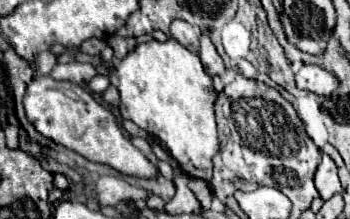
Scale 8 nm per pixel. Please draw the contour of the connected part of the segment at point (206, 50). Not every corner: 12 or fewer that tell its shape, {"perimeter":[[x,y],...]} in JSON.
{"perimeter":[[209,30],[201,32],[199,56],[211,76],[223,74],[225,66],[217,54]]}

